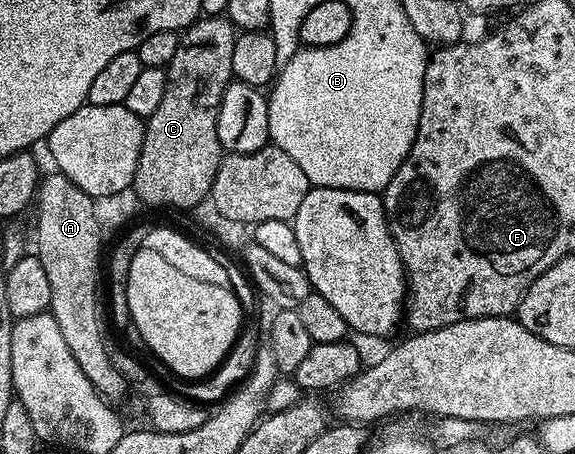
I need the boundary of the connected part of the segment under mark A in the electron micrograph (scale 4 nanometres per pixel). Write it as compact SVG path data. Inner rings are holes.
M58 172L44 173L37 191L37 207L39 215L35 218L35 242L39 245L37 256L41 260L41 268L45 268L45 276L49 276L49 296L51 305L49 312L56 318L61 328L62 339L68 344L69 351L81 370L89 379L96 391L110 401L116 402L125 392L127 381L115 368L111 359L112 351L107 348L103 339L103 318L99 315L99 270L101 274L101 258L99 262L99 240L101 233L94 216L95 199L90 198L73 180Z

